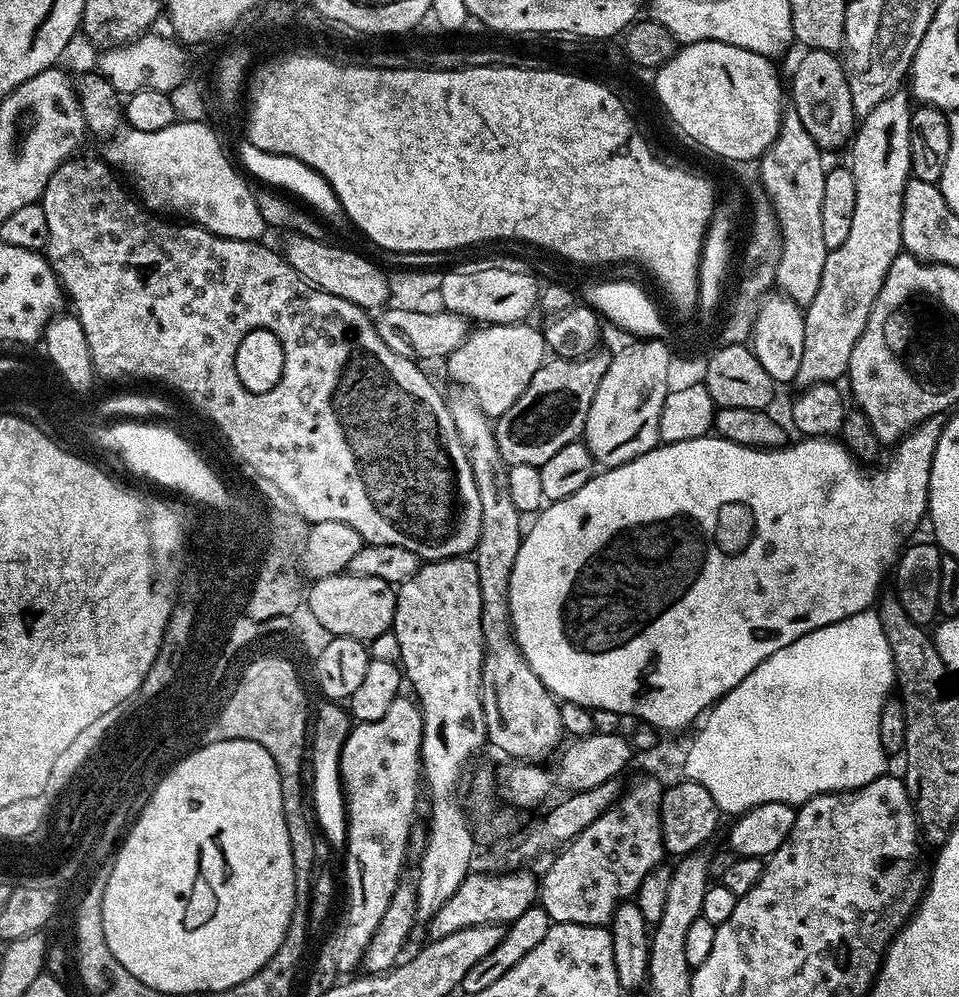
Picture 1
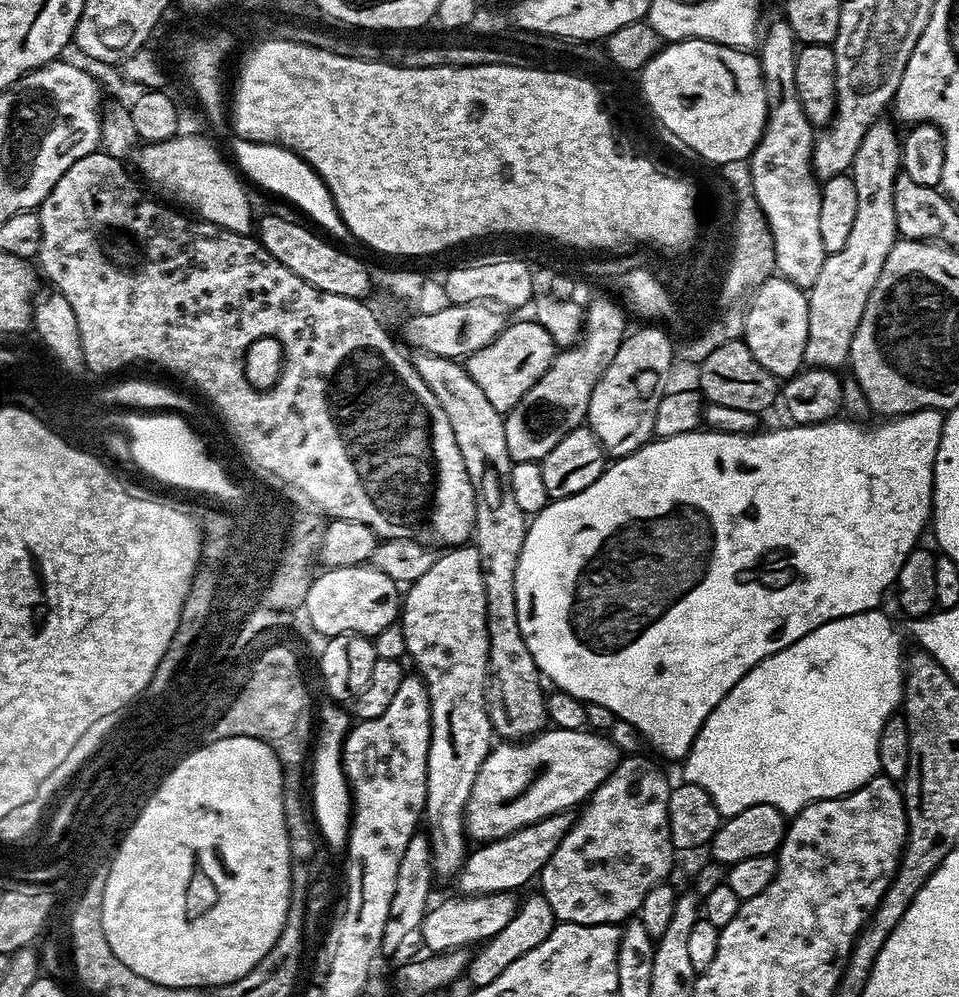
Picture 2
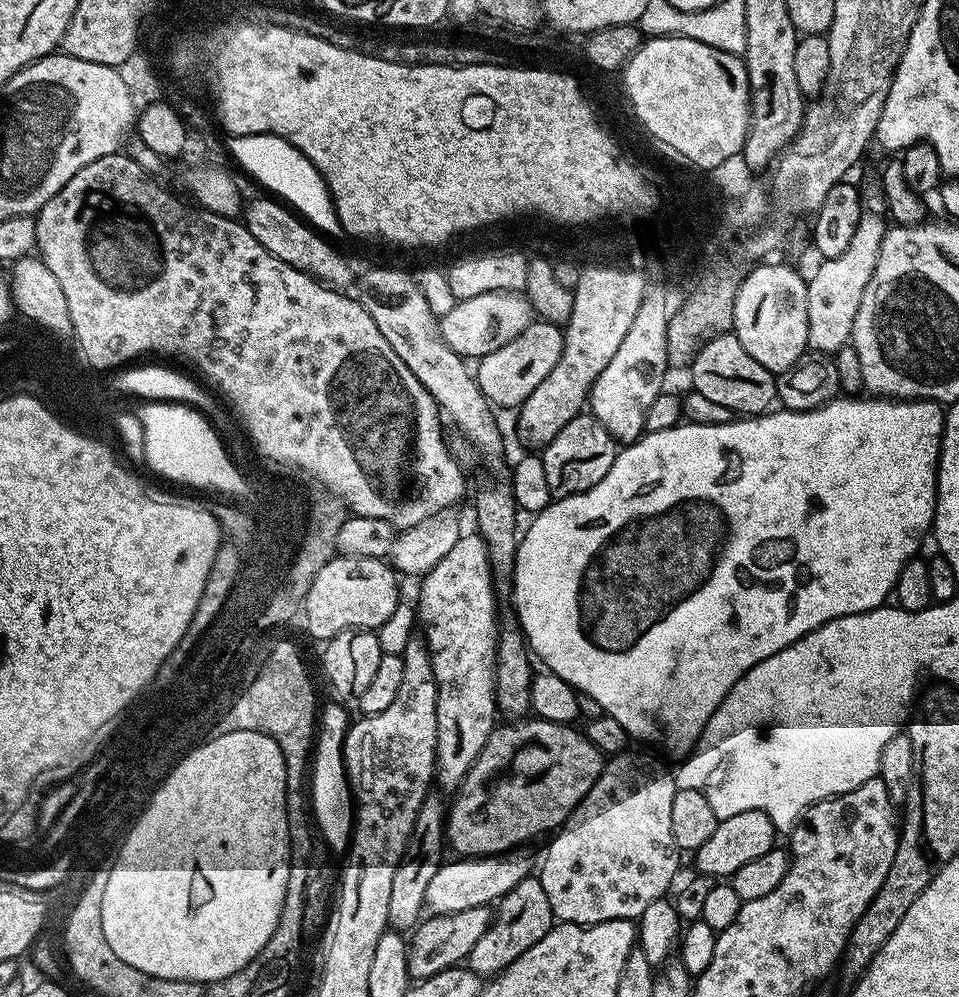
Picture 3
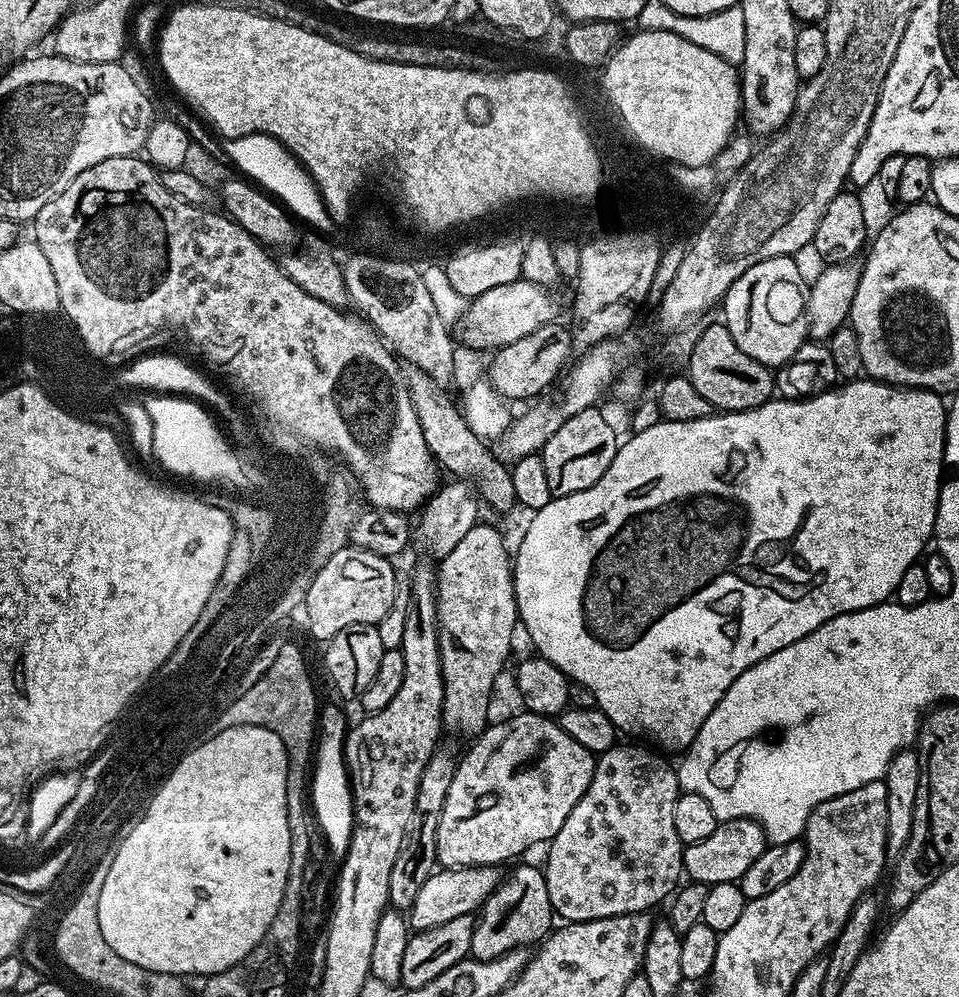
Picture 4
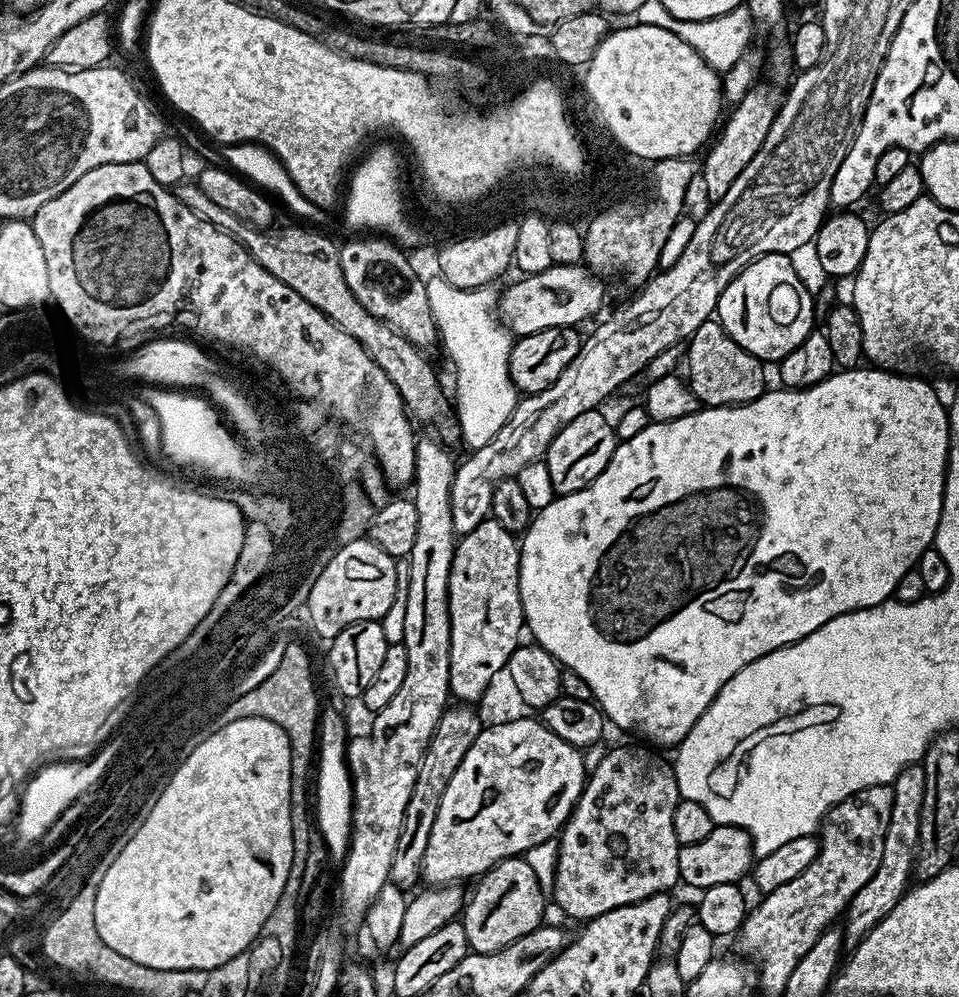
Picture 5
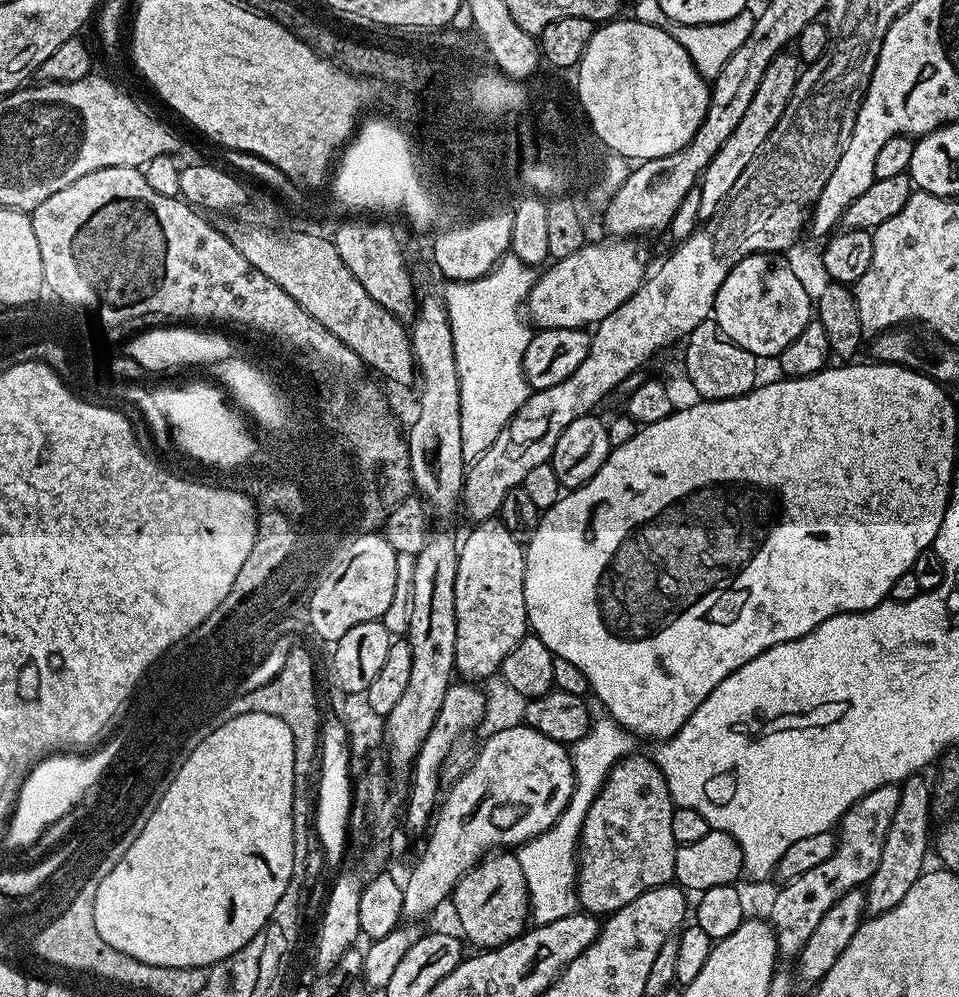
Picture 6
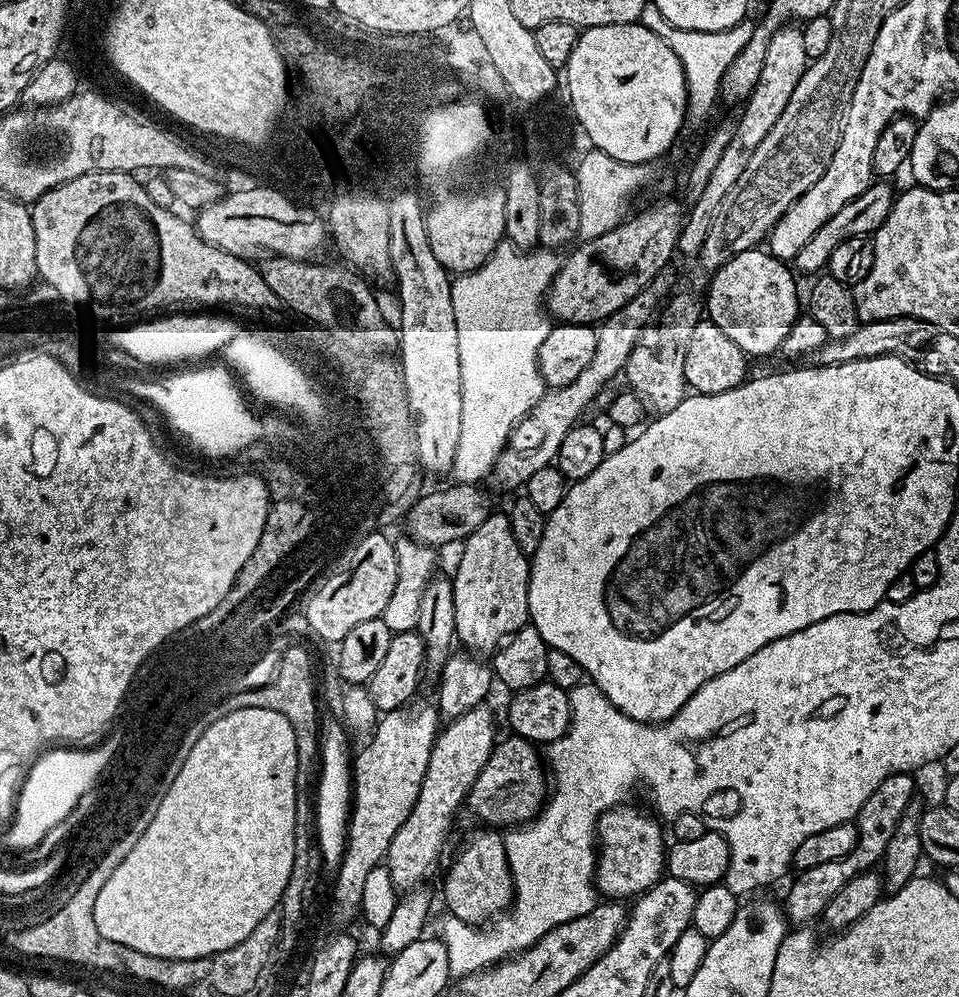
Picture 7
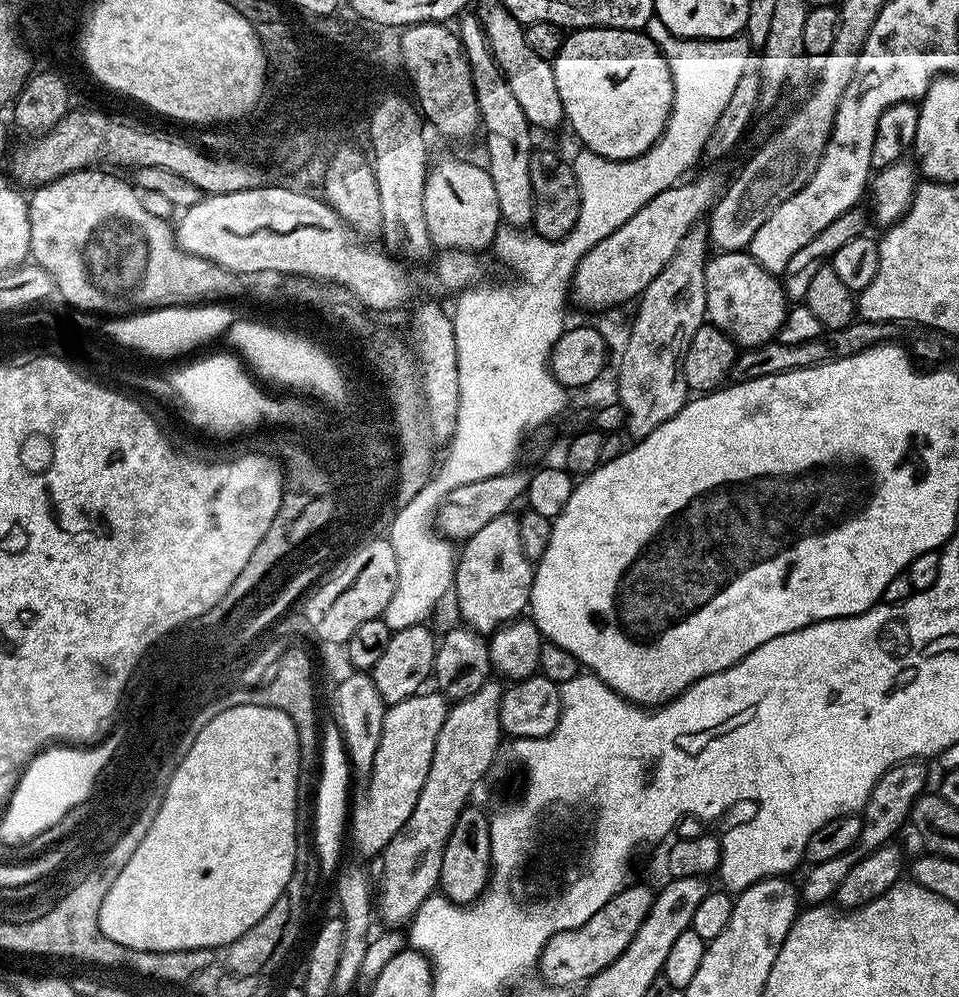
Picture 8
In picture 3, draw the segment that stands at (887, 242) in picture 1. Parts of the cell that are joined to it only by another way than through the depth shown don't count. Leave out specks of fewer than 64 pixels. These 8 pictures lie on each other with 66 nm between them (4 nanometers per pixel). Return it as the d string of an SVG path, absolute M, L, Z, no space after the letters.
M872 210L865 211L846 251L838 254L838 258L823 259L818 274L807 280L808 346L813 353L835 354L852 339L854 314L858 314L858 302L862 302L866 282L870 282L870 274L874 274L874 266L878 264L878 254L886 231L885 217L881 216Z

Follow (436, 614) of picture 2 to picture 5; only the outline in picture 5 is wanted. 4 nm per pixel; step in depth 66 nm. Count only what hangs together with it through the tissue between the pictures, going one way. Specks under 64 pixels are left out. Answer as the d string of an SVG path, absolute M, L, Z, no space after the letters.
M491 518L484 520L474 530L463 533L459 537L456 553L450 566L450 582L448 583L448 609L450 610L450 693L460 702L477 702L482 698L483 691L489 685L490 678L493 677L502 667L508 666L510 654L520 647L522 637L520 631L525 631L524 611L522 610L522 598L520 597L520 546L517 537L502 527L498 521Z

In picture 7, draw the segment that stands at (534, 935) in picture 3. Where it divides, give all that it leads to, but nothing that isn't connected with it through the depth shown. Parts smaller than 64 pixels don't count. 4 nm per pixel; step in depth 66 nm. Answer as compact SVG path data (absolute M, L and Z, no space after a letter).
M480 830L456 856L444 876L444 904L447 911L464 924L477 926L495 921L513 899L512 871L508 869L504 836L496 830Z

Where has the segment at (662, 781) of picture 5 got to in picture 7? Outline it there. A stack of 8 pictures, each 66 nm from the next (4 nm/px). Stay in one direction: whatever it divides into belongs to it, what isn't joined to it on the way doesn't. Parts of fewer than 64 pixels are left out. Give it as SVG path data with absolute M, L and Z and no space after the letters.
M625 802L603 812L596 826L598 859L594 883L597 893L612 902L639 896L647 888L653 888L666 872L666 832L660 829L661 821L655 815L644 816L642 809L630 805Z

